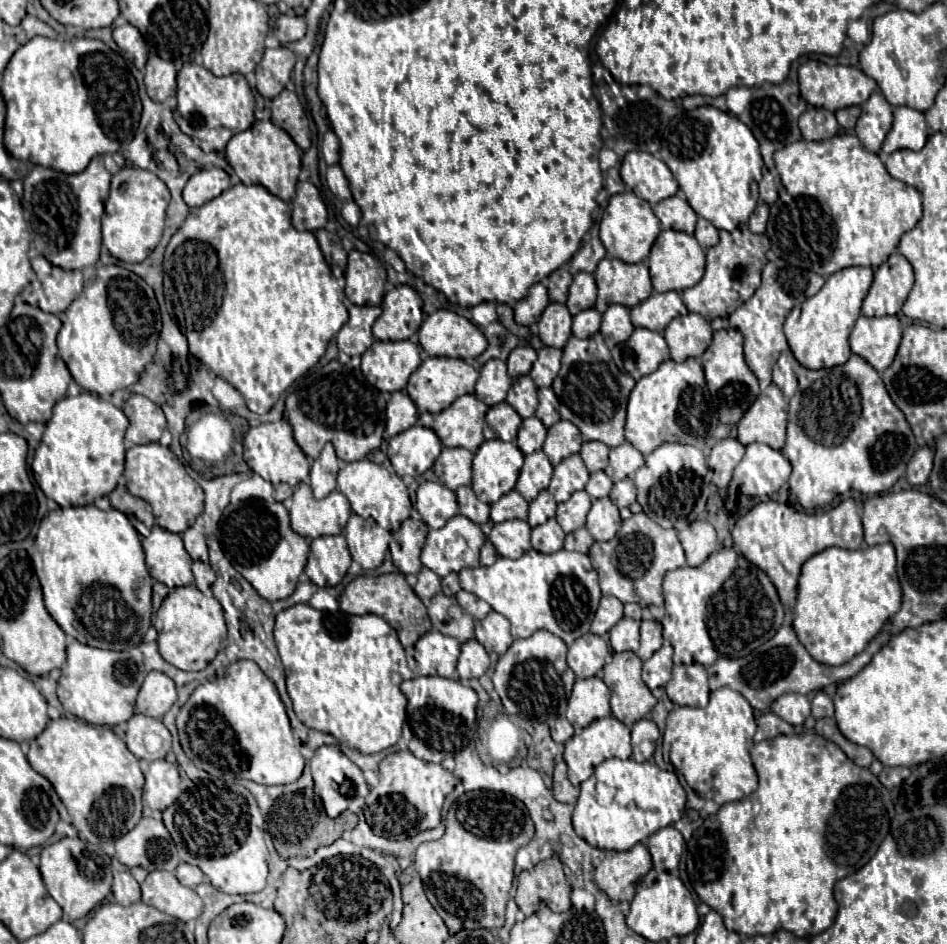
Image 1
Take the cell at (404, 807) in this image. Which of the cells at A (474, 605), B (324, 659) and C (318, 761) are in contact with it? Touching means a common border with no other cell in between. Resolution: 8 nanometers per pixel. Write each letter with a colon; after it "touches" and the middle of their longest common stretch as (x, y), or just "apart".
A: apart
B: touches (400, 731)
C: touches (364, 778)

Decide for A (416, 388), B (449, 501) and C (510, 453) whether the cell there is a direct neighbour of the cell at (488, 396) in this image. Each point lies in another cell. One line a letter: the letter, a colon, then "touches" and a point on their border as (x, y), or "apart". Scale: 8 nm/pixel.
A: touches (476, 382)
B: apart
C: apart

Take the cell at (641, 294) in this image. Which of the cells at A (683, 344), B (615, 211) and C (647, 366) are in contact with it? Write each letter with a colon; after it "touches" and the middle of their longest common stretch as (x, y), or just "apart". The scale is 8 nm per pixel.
A: apart
B: touches (624, 260)
C: apart

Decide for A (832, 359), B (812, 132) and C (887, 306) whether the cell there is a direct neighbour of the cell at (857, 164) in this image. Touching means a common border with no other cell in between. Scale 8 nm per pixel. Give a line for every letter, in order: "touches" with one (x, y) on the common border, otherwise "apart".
A: touches (850, 266)
B: touches (820, 140)
C: touches (884, 261)

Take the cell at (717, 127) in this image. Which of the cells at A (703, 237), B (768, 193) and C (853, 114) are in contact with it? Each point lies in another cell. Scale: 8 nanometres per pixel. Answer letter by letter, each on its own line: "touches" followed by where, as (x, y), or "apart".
A: touches (709, 221)
B: touches (761, 175)
C: apart

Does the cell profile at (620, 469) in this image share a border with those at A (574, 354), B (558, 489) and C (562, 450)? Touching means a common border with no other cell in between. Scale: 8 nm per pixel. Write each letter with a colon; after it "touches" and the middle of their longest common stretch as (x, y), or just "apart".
A: touches (618, 445)
B: apart
C: apart

